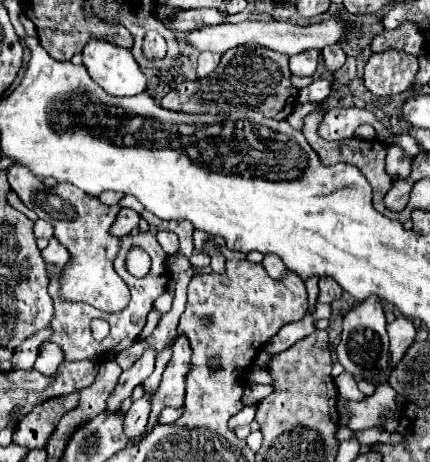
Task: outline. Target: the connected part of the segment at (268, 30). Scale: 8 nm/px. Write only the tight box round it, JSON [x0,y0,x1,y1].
[185,20,363,56]

